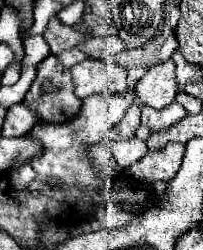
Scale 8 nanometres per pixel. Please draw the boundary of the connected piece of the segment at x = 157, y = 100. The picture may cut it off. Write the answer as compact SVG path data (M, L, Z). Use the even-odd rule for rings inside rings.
M167 60L151 66L145 76L137 82L135 94L139 102L151 108L165 108L175 102L177 96L177 80L175 80L175 62Z

